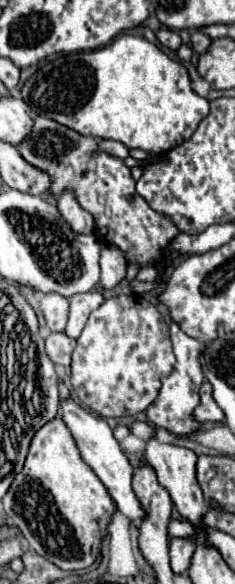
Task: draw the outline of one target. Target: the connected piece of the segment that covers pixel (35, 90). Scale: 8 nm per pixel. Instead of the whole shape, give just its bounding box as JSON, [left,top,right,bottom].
[22,35,208,153]

